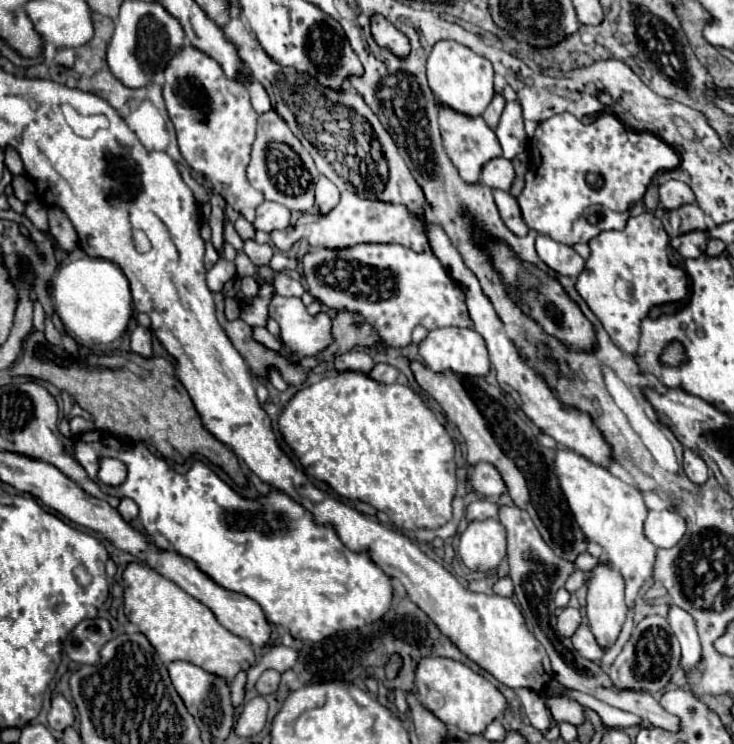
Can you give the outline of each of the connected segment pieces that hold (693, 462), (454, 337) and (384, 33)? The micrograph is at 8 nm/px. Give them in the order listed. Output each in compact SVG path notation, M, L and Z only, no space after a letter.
M685 449L683 471L689 477L689 481L693 481L697 485L703 485L707 481L707 477L709 477L709 469L707 469L705 461L699 455L695 455L691 449Z
M461 327L433 329L429 331L427 339L419 345L419 355L425 361L425 365L433 371L451 369L461 375L481 375L481 377L489 373L489 357L487 357L485 341L473 329L461 329Z
M373 13L369 21L371 21L371 35L379 47L395 53L395 57L399 57L401 61L409 57L411 43L405 33L395 29L395 25L391 25L391 21L387 21L381 13Z

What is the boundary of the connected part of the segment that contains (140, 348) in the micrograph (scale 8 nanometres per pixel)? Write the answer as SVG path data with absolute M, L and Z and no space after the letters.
M137 327L131 333L131 351L139 353L141 357L151 357L153 355L153 345L151 345L151 331L147 327Z

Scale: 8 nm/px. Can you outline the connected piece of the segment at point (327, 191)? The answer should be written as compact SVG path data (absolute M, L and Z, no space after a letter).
M321 177L315 187L315 203L321 213L329 213L339 203L339 189L327 177Z

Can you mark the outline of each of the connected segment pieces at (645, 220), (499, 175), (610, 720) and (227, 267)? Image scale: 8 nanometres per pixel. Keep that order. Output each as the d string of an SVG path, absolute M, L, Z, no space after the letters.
M649 211L629 217L627 227L621 231L599 233L589 241L589 247L591 257L587 259L583 273L577 277L575 289L601 321L613 343L621 351L635 355L639 347L641 319L647 317L653 305L685 299L689 291L687 273L669 261L669 235L661 221Z
M495 157L491 161L487 161L483 165L483 171L481 171L481 183L491 187L491 189L503 189L503 191L509 191L511 183L513 183L513 177L515 177L515 171L513 171L513 163L507 161L505 157Z
M569 691L569 695L573 699L577 699L581 705L593 709L607 727L633 727L633 725L641 723L641 719L637 715L625 713L621 709L615 709L615 707L611 707L611 705L591 697L591 695L585 695L585 693L579 693L579 691Z
M219 257L217 265L207 273L207 285L209 285L209 289L211 289L213 293L223 291L225 283L231 281L233 275L235 275L235 263Z

